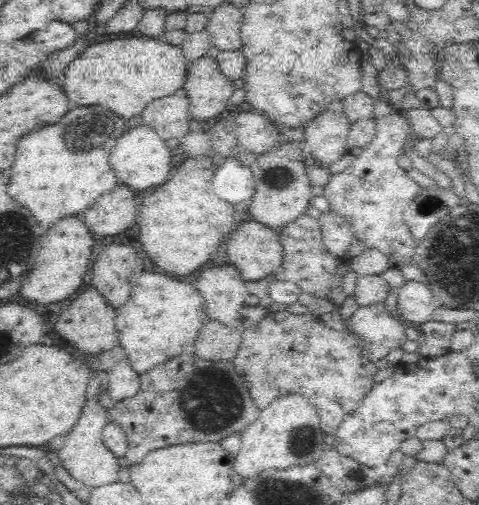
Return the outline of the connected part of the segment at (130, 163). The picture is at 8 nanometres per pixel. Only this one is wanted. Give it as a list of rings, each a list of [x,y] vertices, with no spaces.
[[[143,123],[125,131],[117,141],[118,145],[111,149],[110,166],[116,170],[120,184],[130,186],[137,193],[146,187],[160,185],[168,179],[172,169],[172,150],[154,128]]]

